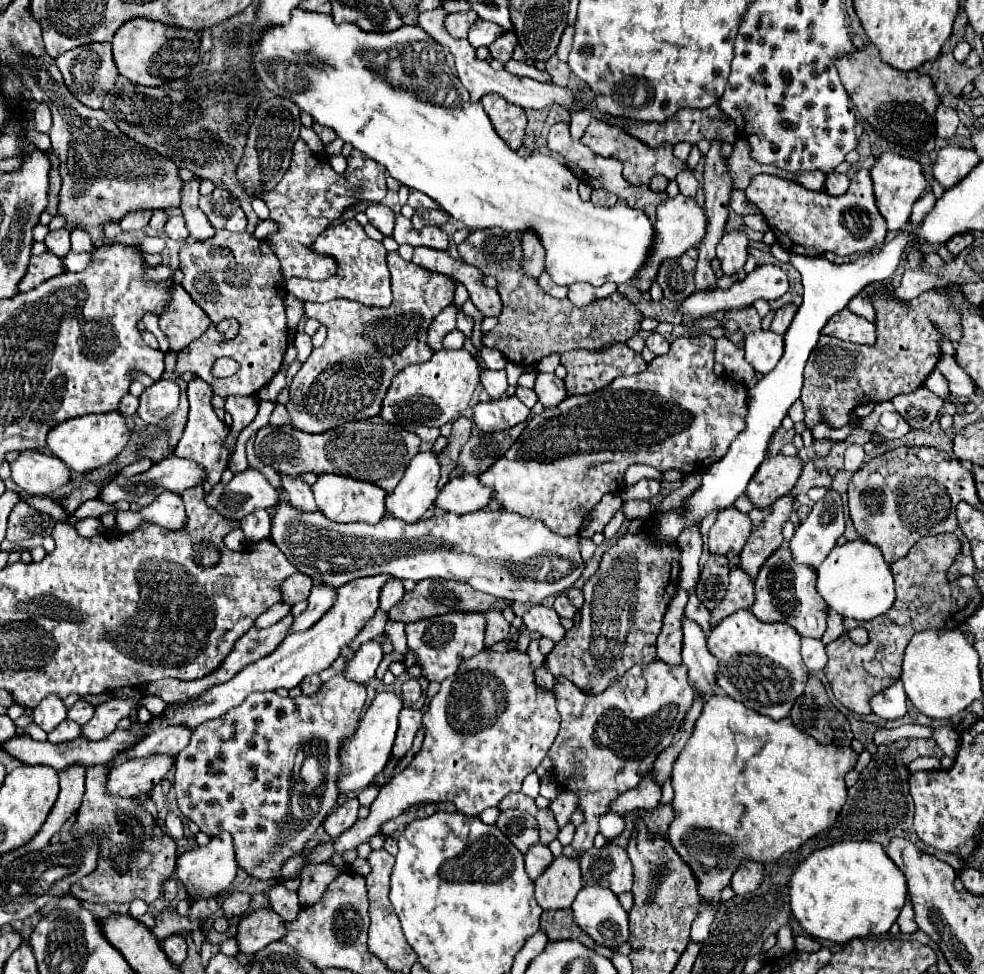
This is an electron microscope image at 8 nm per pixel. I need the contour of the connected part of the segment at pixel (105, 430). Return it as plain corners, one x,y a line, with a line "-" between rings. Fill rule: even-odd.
114,410
106,414
86,414
82,418
60,422
48,432
46,446
54,452
54,456
64,460
72,472
90,472
94,468
110,464
128,444
130,434
132,430
126,426
124,414
120,410

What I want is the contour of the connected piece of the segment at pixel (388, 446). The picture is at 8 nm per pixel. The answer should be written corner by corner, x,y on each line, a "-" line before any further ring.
382,416
350,422
322,434
306,434
290,426
266,426
258,430
254,442
256,456
276,472
286,472
288,476
300,476
306,472
332,472
354,480
372,482
386,492
396,488
406,464
410,464
410,460
418,454
418,446
420,438
414,432
394,428
394,424
382,420

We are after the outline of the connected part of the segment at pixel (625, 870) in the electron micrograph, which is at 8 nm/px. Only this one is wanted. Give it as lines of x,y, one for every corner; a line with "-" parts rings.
606,844
604,848
590,848
580,858
584,884
600,884
614,894
632,890
632,862
624,848

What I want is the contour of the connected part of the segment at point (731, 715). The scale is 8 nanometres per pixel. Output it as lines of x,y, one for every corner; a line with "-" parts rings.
712,696
704,702
694,734
674,762
672,806
676,818
668,830
670,844
696,874
698,892
704,898
692,924
690,942
702,944
706,940
720,906
720,890
730,884
740,860
748,858
762,864
774,862
786,852
796,852
812,836
830,830
830,824
838,820
838,812
846,804
844,774
854,768
856,760
858,754
850,746
818,744
812,736
806,736
806,732
796,730
790,718
772,720
748,710
730,696

